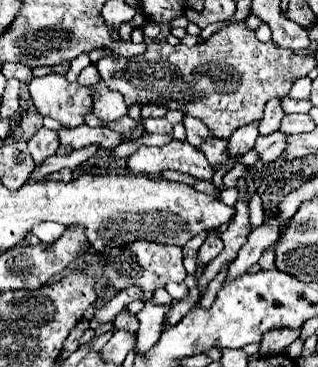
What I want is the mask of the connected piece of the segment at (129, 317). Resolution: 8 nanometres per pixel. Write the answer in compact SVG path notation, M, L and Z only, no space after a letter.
M121 312L121 314L115 316L113 326L115 328L129 328L135 334L137 332L137 318L133 314L129 314L129 312Z

